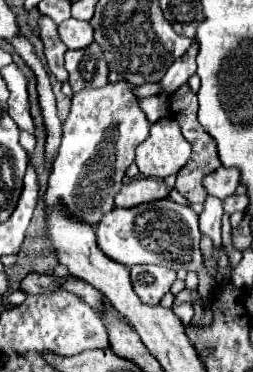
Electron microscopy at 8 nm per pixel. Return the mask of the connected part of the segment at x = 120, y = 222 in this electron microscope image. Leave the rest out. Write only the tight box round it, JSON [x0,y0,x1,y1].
[96,198,214,302]

